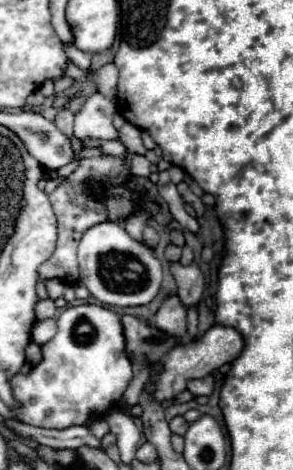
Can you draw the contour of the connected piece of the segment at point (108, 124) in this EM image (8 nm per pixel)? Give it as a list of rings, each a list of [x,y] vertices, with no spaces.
[[[92,93],[74,117],[74,137],[118,139],[118,129],[112,123],[116,105],[100,93]]]

